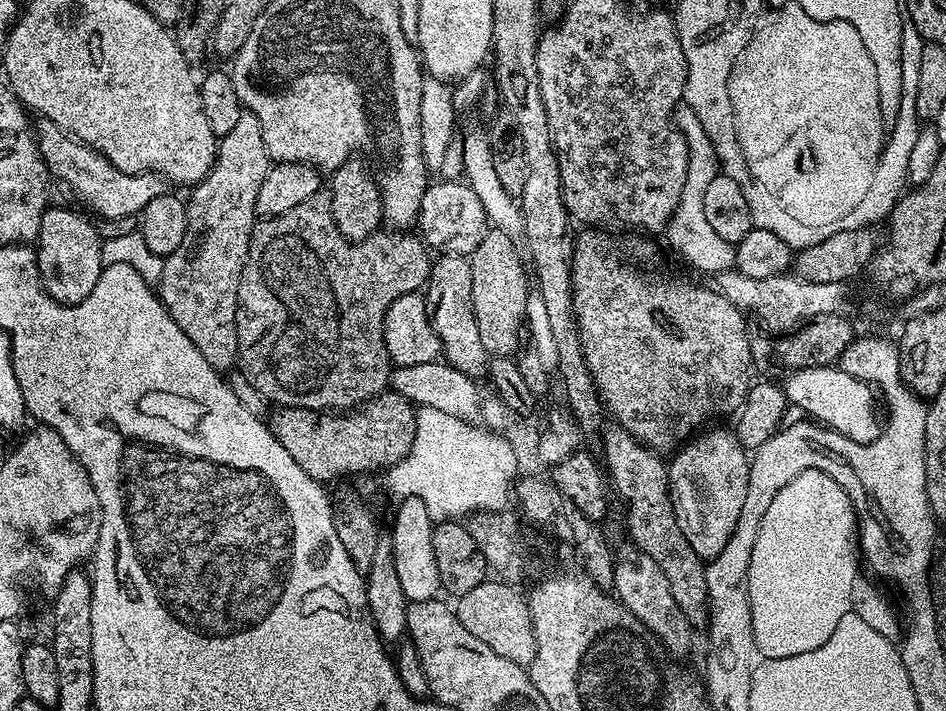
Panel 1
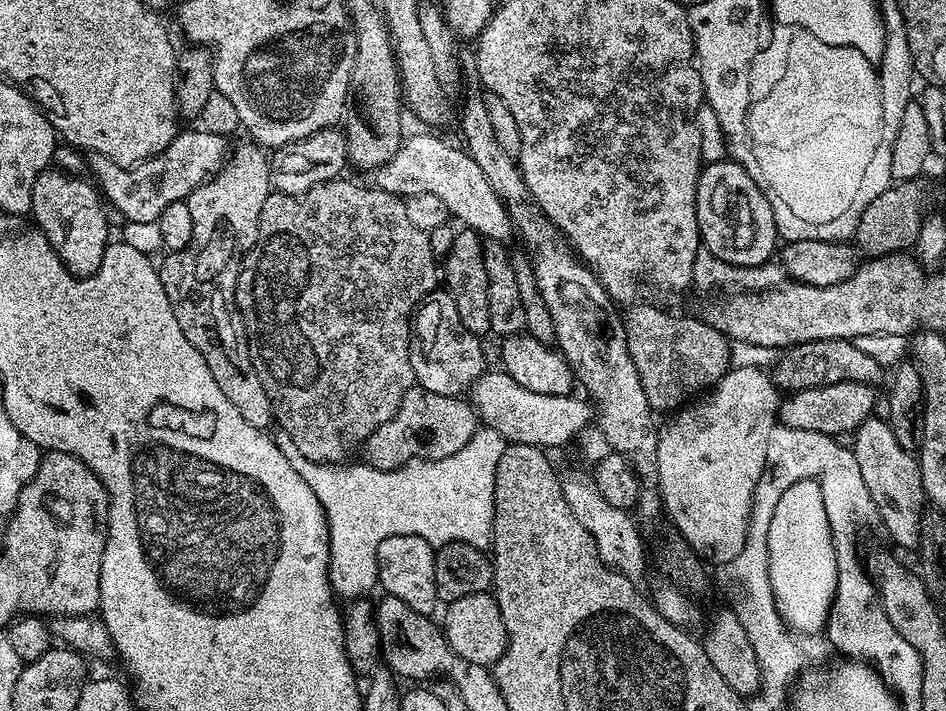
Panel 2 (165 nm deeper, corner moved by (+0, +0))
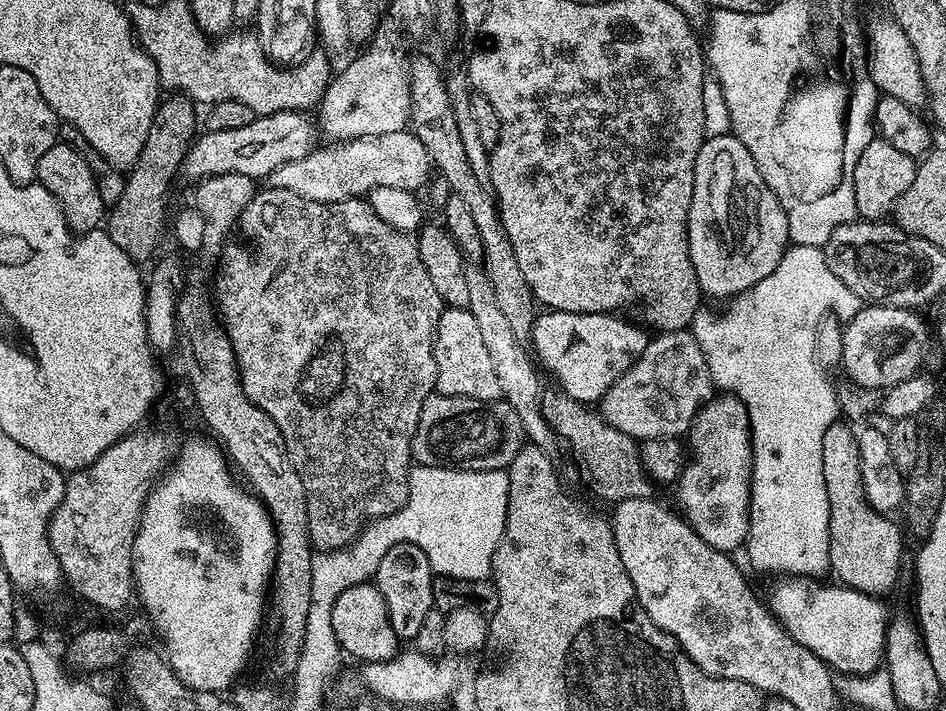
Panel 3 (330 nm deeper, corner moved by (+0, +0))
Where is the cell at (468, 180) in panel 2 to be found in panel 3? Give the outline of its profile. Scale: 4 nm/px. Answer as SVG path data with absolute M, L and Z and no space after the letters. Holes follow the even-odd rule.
M411 130L363 136L324 146L328 148L320 147L313 147L306 158L298 158L298 162L278 166L278 170L267 176L267 187L290 190L302 198L310 198L310 202L338 202L363 197L378 186L420 190L427 182L428 175L434 172L426 146L422 146L416 133Z

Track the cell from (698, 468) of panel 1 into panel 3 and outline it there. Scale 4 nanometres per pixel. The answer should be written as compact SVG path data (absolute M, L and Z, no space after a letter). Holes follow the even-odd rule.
M720 394L703 405L692 422L686 438L690 449L688 461L676 483L681 513L696 536L712 549L733 553L747 541L749 530L749 486L752 475L752 434L749 414L739 399L731 394Z

